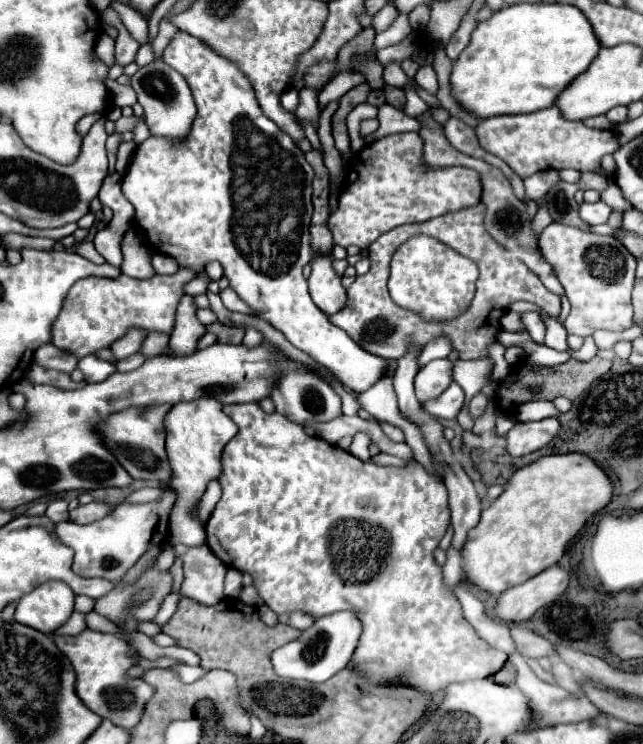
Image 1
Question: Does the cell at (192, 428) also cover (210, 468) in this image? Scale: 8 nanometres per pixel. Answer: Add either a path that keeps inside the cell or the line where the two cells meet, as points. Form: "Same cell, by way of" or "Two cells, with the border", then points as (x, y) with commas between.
Same cell, by way of (196, 448)

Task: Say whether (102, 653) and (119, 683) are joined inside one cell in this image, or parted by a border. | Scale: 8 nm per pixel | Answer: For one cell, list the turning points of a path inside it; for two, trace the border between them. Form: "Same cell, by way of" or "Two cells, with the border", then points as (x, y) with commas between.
Same cell, by way of (112, 667)

